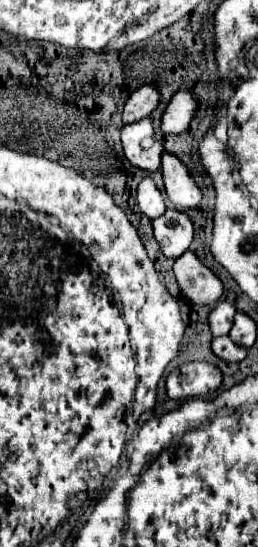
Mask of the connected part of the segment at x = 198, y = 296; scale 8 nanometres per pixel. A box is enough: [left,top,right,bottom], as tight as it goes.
[174,250,222,304]

